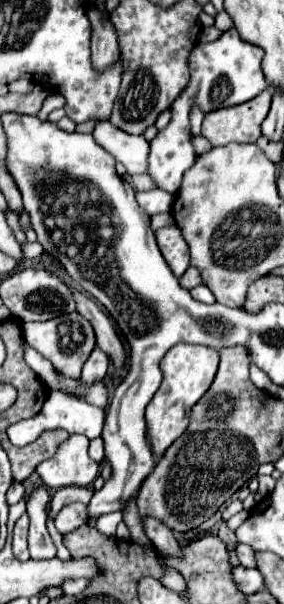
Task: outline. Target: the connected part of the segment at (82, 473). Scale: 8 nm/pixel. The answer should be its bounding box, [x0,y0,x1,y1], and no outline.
[35,433,99,489]

